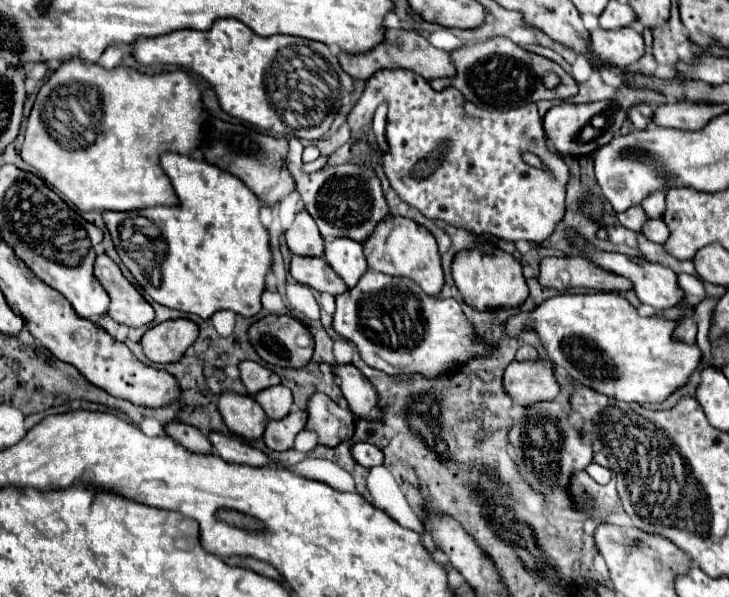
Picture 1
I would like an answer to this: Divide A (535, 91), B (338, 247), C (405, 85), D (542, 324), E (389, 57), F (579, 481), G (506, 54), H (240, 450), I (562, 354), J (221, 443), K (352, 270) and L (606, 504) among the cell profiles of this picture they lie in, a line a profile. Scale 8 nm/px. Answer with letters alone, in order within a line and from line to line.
A G
B K
C
D I
E
F L
H J

